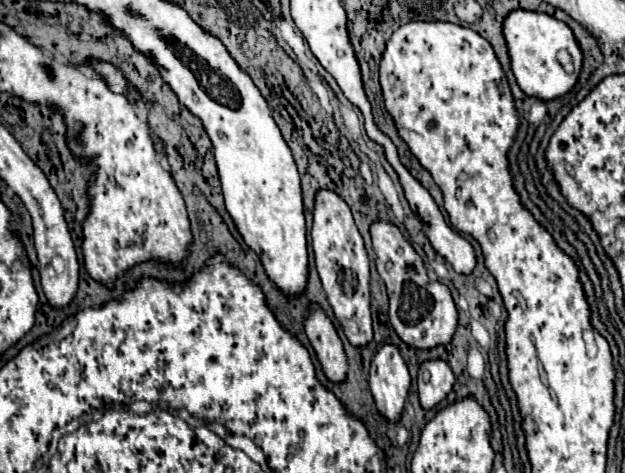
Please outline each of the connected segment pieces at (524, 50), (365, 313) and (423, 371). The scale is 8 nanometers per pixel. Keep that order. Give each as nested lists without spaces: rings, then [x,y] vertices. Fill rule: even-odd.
[[[514,10],[504,20],[504,36],[510,50],[512,60],[512,72],[516,76],[518,86],[524,94],[540,98],[540,100],[554,100],[564,94],[568,94],[580,76],[584,54],[580,52],[580,44],[576,44],[574,32],[568,28],[568,24],[540,12],[528,12],[528,10]],[[558,50],[568,50],[572,56],[572,72],[566,72],[564,66],[558,62],[556,54]]]
[[[328,188],[316,190],[314,196],[314,224],[312,224],[312,248],[316,268],[328,296],[328,302],[338,318],[346,338],[352,346],[366,346],[372,340],[370,318],[370,258],[364,248],[364,240],[352,218],[350,206],[340,194]]]
[[[426,360],[418,368],[418,394],[422,408],[434,408],[452,390],[454,374],[446,360]]]

